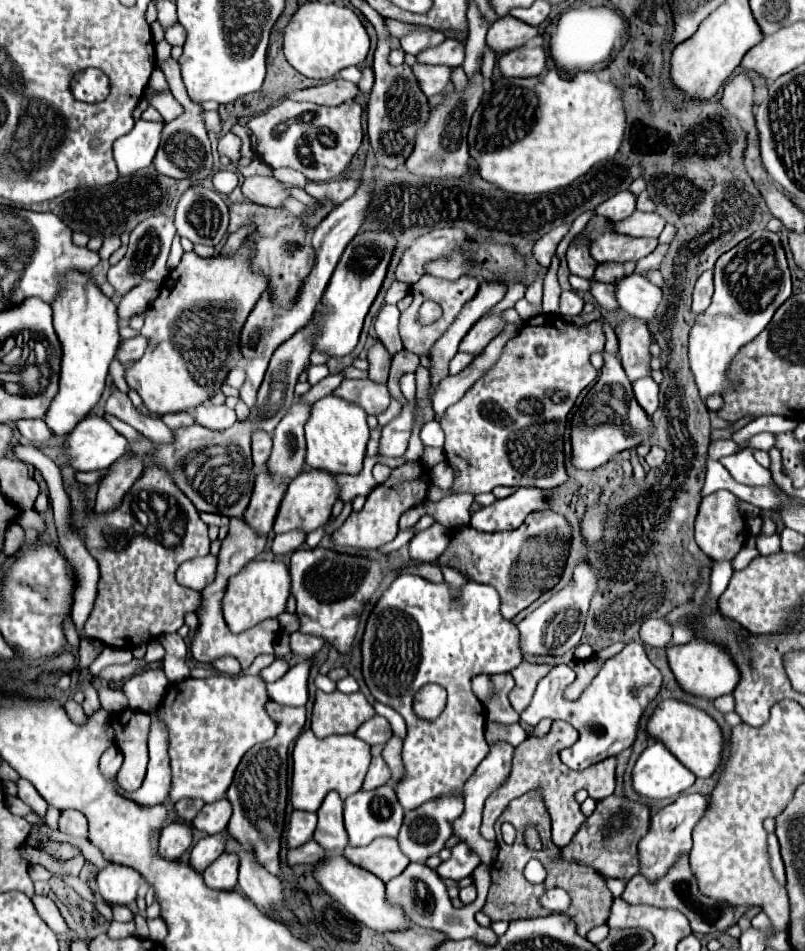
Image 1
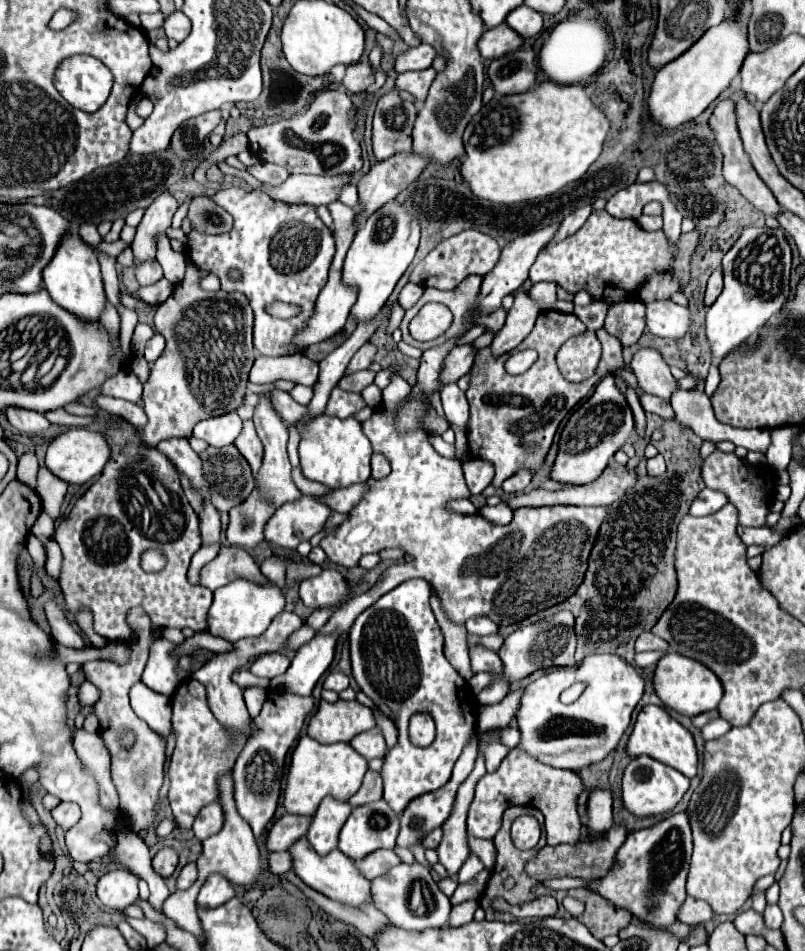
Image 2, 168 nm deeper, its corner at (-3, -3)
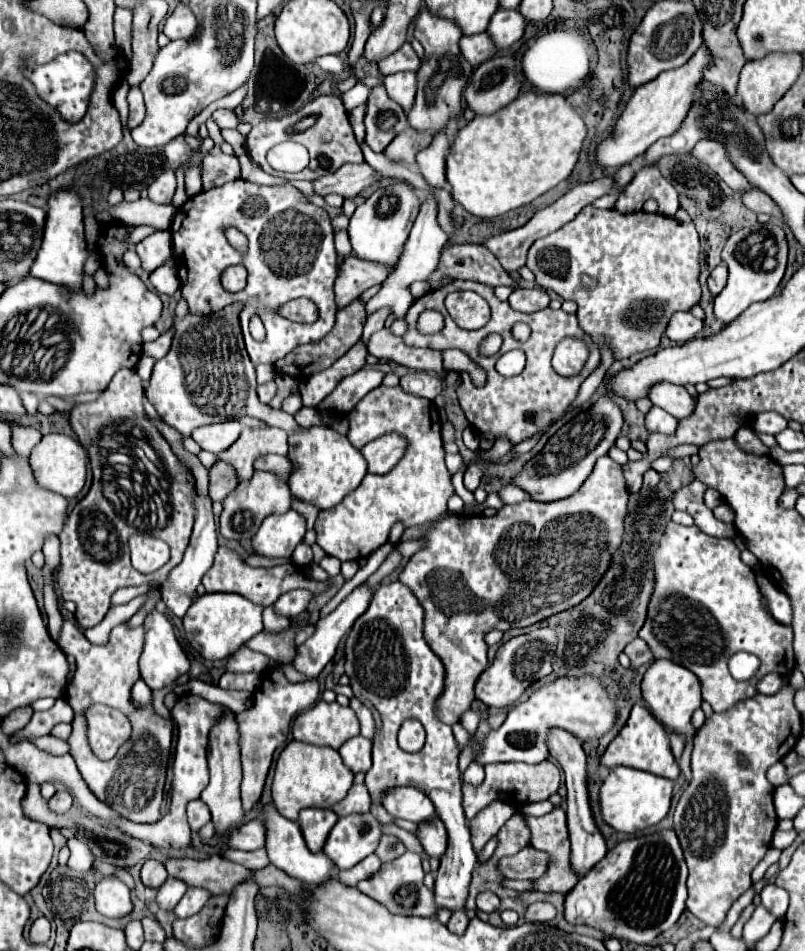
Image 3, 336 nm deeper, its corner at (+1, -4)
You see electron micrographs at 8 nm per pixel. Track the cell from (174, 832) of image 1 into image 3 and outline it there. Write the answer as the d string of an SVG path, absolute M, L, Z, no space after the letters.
M146 860L142 866L142 872L140 872L140 878L146 888L160 888L166 882L168 874L160 860Z

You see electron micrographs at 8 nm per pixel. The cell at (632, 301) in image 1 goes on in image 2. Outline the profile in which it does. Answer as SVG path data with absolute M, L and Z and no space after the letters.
M670 299L646 303L646 329L658 337L680 339L690 327L688 307L676 305Z

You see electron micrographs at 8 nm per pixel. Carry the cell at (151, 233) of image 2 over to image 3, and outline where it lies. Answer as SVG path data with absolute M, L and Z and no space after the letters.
M164 170L150 186L148 186L148 198L152 202L164 204L166 200L170 200L174 196L176 190L176 174L174 170Z

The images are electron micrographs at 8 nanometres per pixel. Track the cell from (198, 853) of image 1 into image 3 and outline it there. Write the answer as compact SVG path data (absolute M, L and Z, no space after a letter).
M168 878L160 888L158 888L158 896L156 902L162 910L174 910L174 906L180 902L180 898L186 892L186 884L176 880L176 878Z

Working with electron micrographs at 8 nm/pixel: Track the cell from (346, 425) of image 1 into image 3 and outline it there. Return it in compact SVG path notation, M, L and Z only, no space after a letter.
M302 428L300 434L292 434L288 440L290 460L296 464L296 472L288 478L288 488L294 500L316 504L320 510L338 506L350 492L354 492L366 476L366 460L346 436L330 428Z

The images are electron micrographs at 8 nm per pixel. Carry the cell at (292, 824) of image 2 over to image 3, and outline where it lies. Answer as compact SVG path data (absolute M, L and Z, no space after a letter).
M250 820L242 824L226 840L228 848L234 848L234 850L258 850L264 846L264 842L266 842L266 830L262 820Z

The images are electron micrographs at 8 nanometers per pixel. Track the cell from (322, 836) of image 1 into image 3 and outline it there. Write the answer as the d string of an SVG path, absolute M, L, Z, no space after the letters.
M304 808L300 812L298 824L300 830L306 832L306 844L310 852L320 852L332 826L336 824L338 816L332 810L320 810L320 808Z

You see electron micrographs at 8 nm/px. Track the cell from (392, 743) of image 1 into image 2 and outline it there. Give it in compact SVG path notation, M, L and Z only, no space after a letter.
M374 713L376 715L376 725L382 729L382 733L384 733L384 739L386 739L386 745L388 745L388 749L392 749L394 745L396 745L396 739L398 739L398 731L396 731L396 725L390 721L390 719L384 719L384 717L380 717L378 713Z

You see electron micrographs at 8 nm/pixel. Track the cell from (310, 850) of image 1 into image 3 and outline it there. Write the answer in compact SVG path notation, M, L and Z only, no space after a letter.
M260 848L260 850L254 850L254 852L238 852L238 850L226 850L222 854L224 858L232 860L232 862L238 862L242 866L246 866L248 870L262 870L264 866L270 864L268 856L266 856L266 850Z

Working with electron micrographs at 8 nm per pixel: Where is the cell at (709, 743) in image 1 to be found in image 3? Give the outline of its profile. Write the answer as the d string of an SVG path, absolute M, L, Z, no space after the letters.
M642 704L632 706L628 722L618 732L618 736L608 744L608 748L604 750L604 754L600 758L600 764L606 766L606 768L628 766L628 768L644 770L644 772L650 772L650 774L656 774L656 776L662 776L662 778L668 778L668 780L676 780L680 776L680 766L670 752L670 742L668 742L666 730L652 716L652 712Z

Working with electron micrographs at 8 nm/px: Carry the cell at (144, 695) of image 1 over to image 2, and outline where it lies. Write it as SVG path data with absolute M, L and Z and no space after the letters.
M162 637L154 638L148 649L148 665L142 673L142 683L156 693L172 697L178 687L178 677L174 673L178 659L172 657L172 649L176 645Z

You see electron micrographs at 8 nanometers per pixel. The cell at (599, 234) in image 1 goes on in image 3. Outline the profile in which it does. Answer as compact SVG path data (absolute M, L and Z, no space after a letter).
M594 206L582 212L560 230L536 240L528 250L526 266L534 272L536 282L544 290L554 290L564 300L574 300L578 309L576 318L580 328L596 340L598 348L612 348L616 360L628 358L636 352L654 350L660 346L672 312L690 310L700 302L700 240L692 222L682 224L658 212L630 212L618 214L616 210L598 210Z

